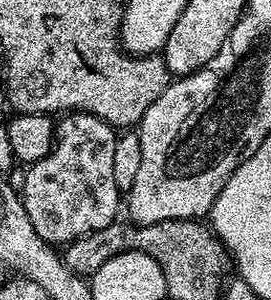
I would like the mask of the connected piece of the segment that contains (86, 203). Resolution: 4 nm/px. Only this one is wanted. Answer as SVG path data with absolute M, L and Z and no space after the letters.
M89 112L67 113L57 123L56 142L50 154L27 169L22 187L24 209L34 230L38 230L38 238L53 246L67 246L71 240L117 223L116 211L122 208L122 193L118 182L114 182L114 146L117 135L117 129Z

